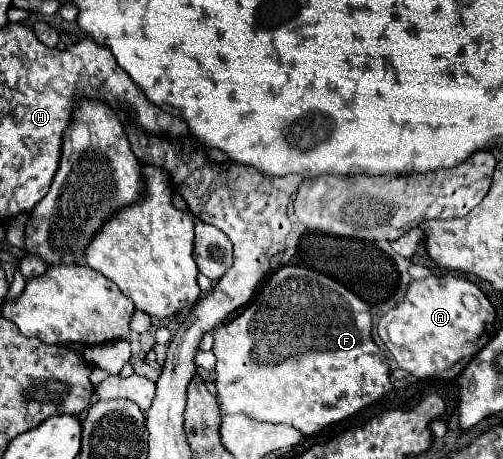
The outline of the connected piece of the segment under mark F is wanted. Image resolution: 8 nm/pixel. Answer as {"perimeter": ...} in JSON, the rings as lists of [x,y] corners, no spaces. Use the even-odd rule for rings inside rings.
{"perimeter":[[[304,267],[278,269],[240,317],[214,331],[214,385],[220,415],[244,413],[264,423],[288,423],[304,435],[354,417],[392,391],[388,359],[374,343],[370,329],[368,305],[338,281]]]}

